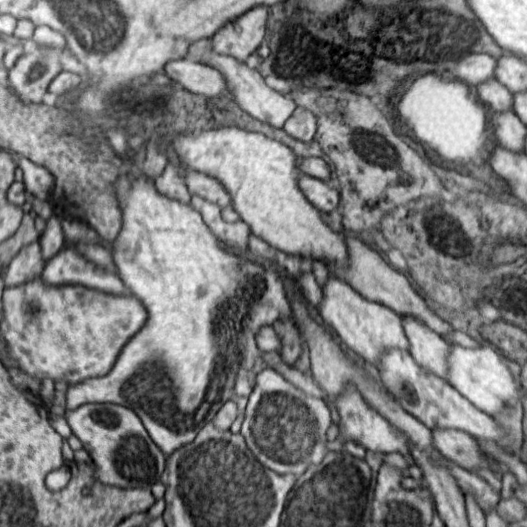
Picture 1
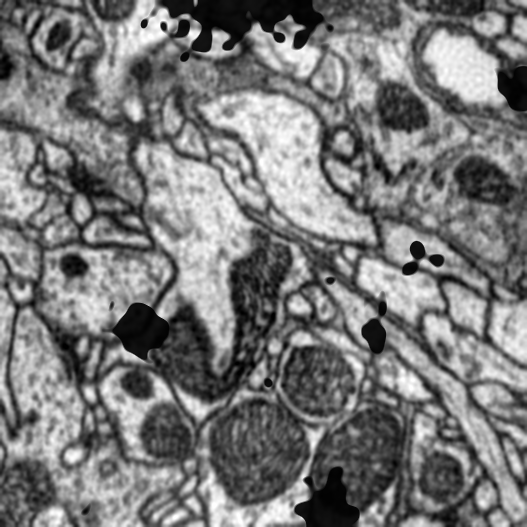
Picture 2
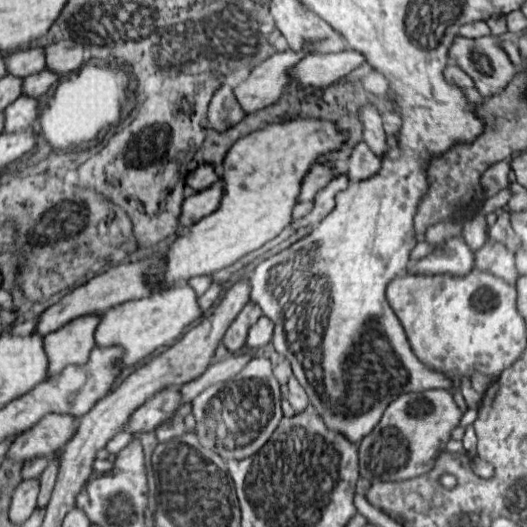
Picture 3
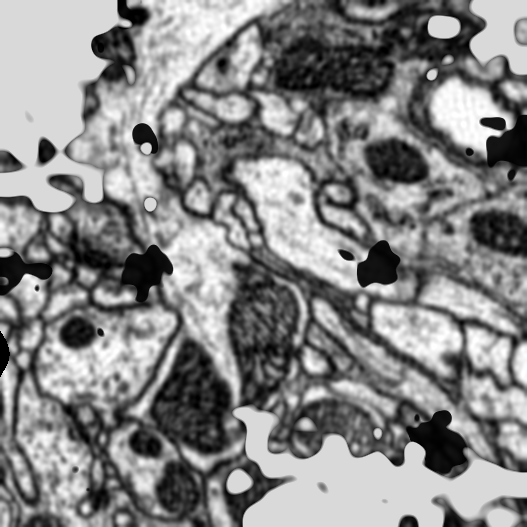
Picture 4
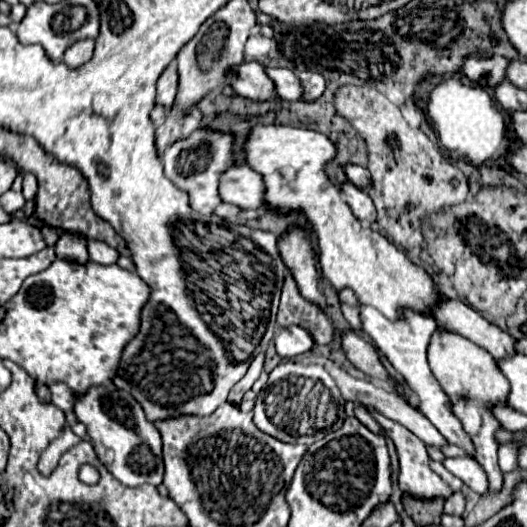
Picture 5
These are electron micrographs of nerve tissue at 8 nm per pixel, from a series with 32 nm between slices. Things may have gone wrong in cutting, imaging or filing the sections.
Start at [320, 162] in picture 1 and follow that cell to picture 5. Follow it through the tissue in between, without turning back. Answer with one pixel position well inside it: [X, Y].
[360, 177]

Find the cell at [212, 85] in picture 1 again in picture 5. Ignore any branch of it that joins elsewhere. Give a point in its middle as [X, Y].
[248, 81]

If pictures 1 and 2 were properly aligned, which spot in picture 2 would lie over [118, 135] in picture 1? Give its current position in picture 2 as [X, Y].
[134, 104]

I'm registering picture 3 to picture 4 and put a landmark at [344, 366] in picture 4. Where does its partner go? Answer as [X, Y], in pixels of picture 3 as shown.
[228, 345]

